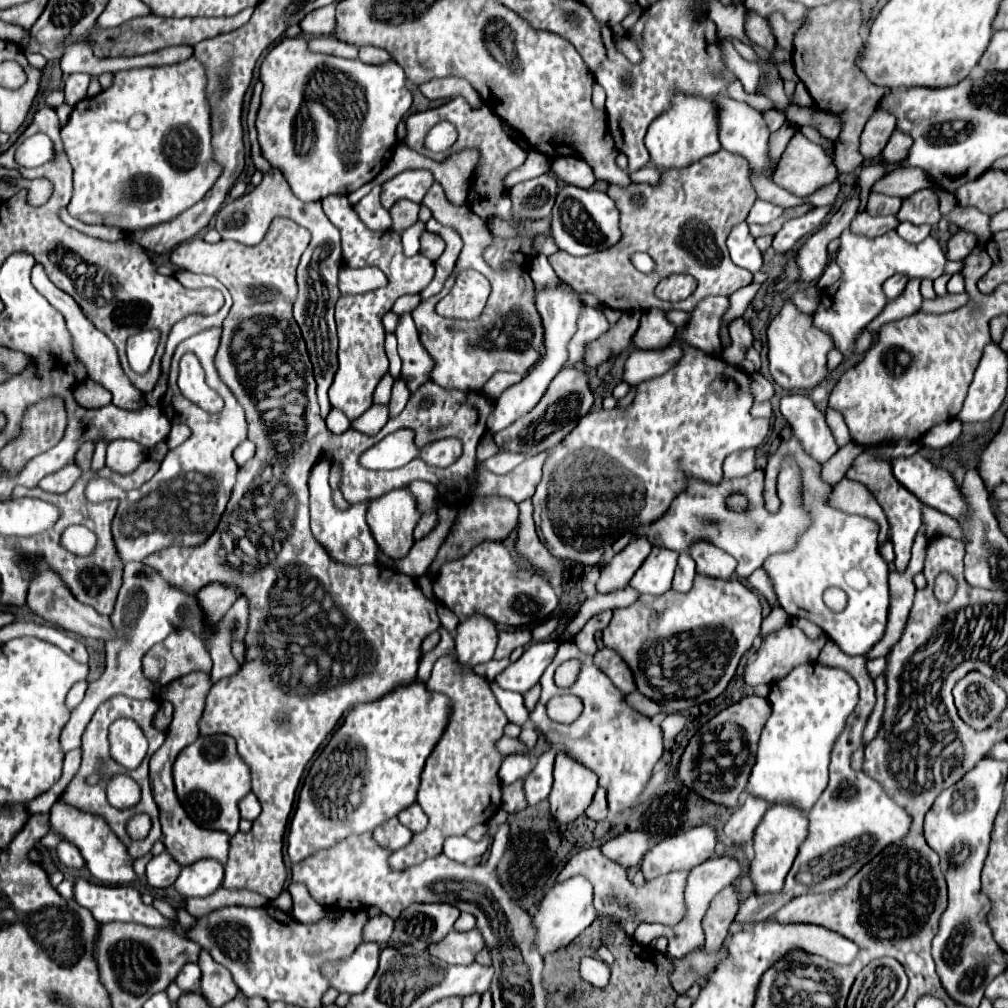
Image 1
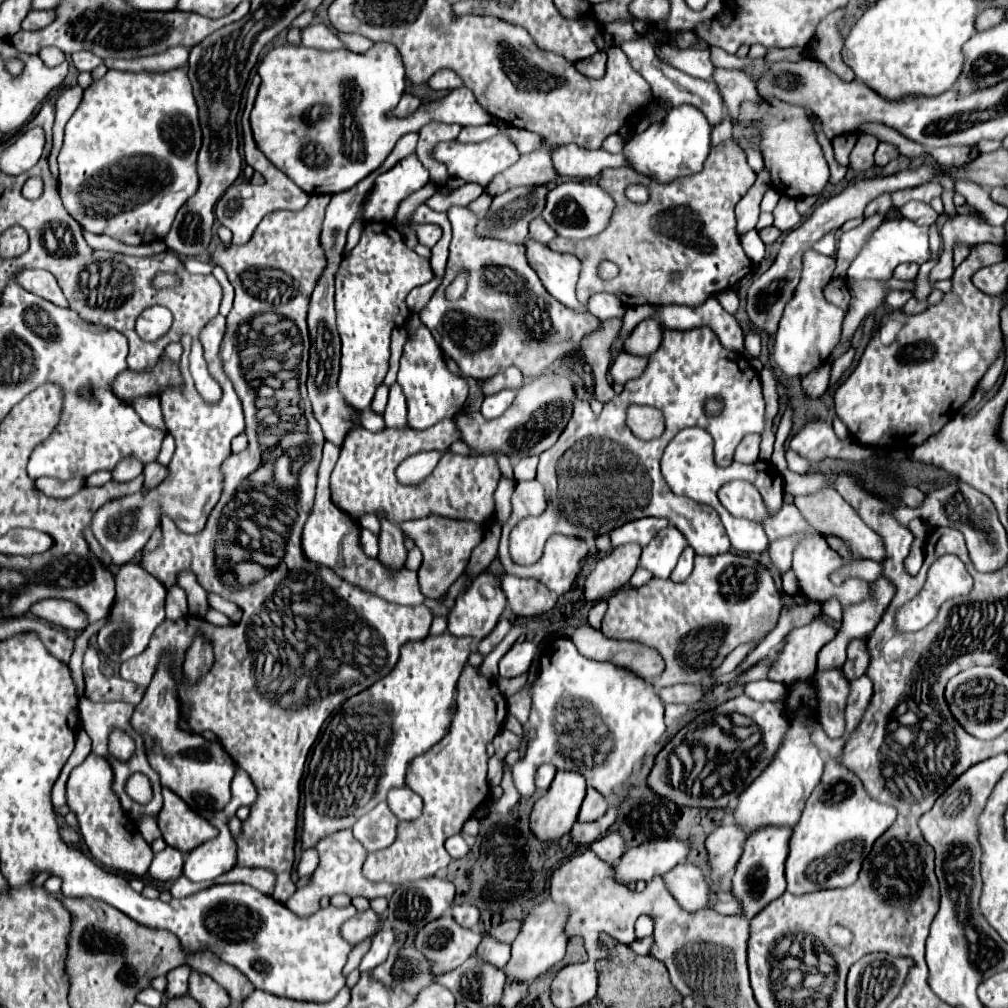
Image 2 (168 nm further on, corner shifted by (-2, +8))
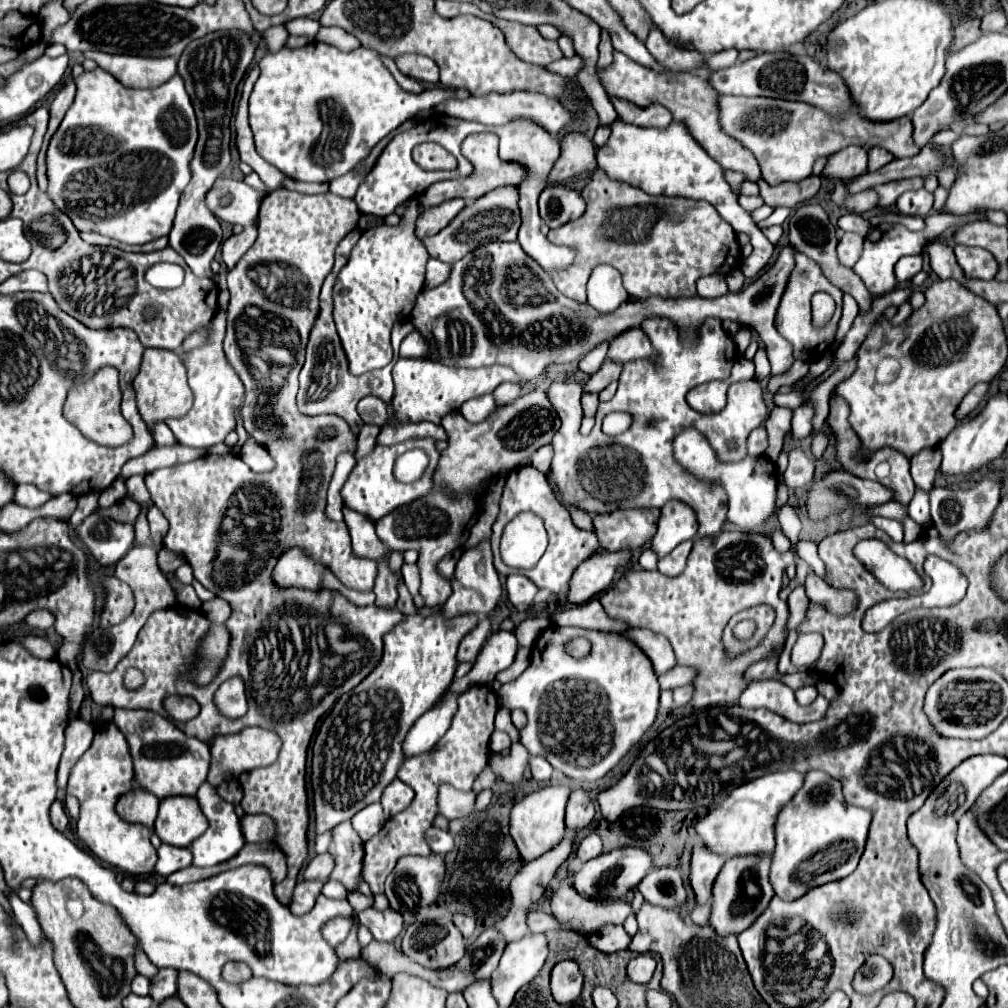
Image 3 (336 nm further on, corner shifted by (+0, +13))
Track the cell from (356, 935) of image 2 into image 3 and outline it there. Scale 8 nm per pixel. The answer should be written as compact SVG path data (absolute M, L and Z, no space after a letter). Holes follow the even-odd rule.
M336 916L336 918L332 918L330 922L324 924L322 936L328 940L330 946L338 946L340 942L346 940L346 936L348 936L350 930L352 930L352 926L354 926L354 920L352 920L352 918Z

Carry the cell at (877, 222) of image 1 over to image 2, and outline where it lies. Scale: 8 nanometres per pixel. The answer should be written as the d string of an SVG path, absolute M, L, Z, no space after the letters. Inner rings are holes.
M872 215L872 217L866 217L860 227L842 233L842 237L838 241L838 251L836 251L836 271L834 271L836 279L846 279L846 271L848 271L850 263L856 259L862 245L870 239L874 229L882 221L884 221L882 215Z

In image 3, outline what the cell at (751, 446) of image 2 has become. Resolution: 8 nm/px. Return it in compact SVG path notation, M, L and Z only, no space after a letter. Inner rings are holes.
M760 426L760 428L752 430L750 436L748 436L748 456L762 456L766 448L768 448L766 428Z

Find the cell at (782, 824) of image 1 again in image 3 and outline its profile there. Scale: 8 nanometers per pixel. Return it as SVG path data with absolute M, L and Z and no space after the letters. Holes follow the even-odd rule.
M772 854L768 856L732 856L726 860L724 868L720 870L714 882L714 902L712 902L712 916L710 926L718 934L740 934L746 930L768 906L770 898L774 896L772 884L768 880L772 864Z

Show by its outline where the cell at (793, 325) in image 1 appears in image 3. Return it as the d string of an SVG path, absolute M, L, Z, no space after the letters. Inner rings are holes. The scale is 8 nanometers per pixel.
M798 254L796 256L796 268L794 268L790 280L788 280L786 292L784 292L782 302L778 306L778 312L776 312L776 330L780 332L780 336L784 336L792 344L794 360L802 360L802 362L812 364L812 362L822 358L822 354L826 352L826 348L834 340L834 334L836 334L836 328L838 328L838 320L840 320L840 312L842 312L842 292L840 292L840 288L836 288L832 282L828 282L828 278L820 272L820 266L816 262L812 262L804 254ZM818 290L828 292L836 300L834 316L824 326L820 326L820 328L814 326L812 308L810 308L810 298Z

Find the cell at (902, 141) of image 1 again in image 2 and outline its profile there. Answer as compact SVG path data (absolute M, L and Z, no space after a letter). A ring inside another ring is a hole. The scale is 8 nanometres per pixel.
M880 143L878 145L878 149L876 149L876 155L874 155L874 159L876 159L876 165L878 167L886 167L892 159L896 159L900 153L898 153L898 149L894 147L894 145L890 145L890 143Z

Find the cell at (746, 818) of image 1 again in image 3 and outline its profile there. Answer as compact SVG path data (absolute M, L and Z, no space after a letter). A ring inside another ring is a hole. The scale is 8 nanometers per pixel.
M696 844L694 852L692 852L692 868L690 868L690 884L696 892L696 902L704 904L712 898L712 884L720 872L720 868L724 866L726 856L708 852L708 848L704 848L704 844Z

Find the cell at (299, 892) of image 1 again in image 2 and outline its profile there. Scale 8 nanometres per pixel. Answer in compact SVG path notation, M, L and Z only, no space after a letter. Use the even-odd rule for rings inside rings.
M306 849L306 851L302 853L300 865L298 865L298 875L302 877L302 875L310 875L310 873L314 873L318 861L320 861L320 859L318 859L318 851L316 851L316 849Z

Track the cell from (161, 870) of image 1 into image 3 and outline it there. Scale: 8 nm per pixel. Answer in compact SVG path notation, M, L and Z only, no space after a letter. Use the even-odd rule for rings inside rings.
M162 844L158 848L158 862L156 862L156 872L160 876L170 876L176 870L182 870L192 864L192 854L188 848L178 848L178 846L168 846Z

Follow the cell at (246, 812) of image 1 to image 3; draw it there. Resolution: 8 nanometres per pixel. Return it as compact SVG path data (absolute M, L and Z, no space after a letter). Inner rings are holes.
M208 782L202 784L200 790L198 790L198 794L196 794L196 798L198 798L198 804L200 804L204 816L208 818L210 826L208 826L208 830L206 830L198 840L194 840L194 842L190 844L190 852L192 852L192 856L194 856L192 864L194 864L194 866L200 866L200 868L216 866L216 864L220 864L220 862L224 862L224 860L236 856L238 850L240 850L246 842L244 842L244 836L242 836L242 832L240 832L240 822L238 822L238 816L236 816L236 812L234 812L234 806L232 806L230 802L222 800L222 798L216 794L216 788L214 788L214 786L210 786Z

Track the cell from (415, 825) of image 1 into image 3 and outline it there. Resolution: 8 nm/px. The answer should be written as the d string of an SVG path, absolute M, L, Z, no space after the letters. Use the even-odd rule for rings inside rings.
M396 778L396 780L392 780L392 784L388 784L388 788L384 788L384 796L380 802L382 802L384 814L388 818L392 818L398 812L406 810L410 806L412 798L414 798L414 790Z

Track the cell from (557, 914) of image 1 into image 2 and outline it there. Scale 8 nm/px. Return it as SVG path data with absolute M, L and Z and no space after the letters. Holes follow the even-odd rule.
M550 899L536 905L530 911L530 915L524 919L520 935L512 943L512 957L504 965L506 981L510 981L510 983L526 983L526 981L532 983L542 973L546 973L552 965L562 961L562 957L566 953L566 943L568 943L566 935L562 933L564 921L566 921L566 909L554 905L554 901L550 901Z

